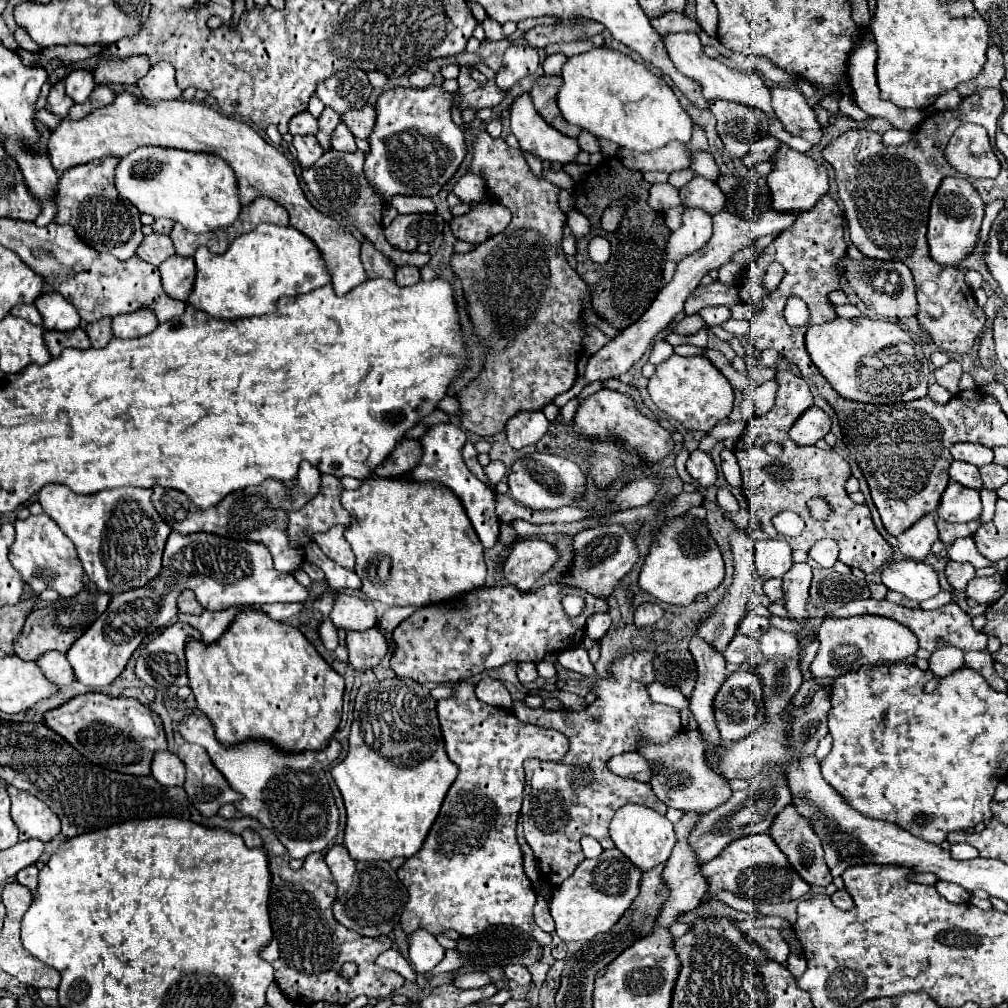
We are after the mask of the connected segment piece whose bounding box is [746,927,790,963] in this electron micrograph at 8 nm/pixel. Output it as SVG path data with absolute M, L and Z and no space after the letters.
M758 927L758 929L750 931L750 933L746 935L746 939L752 941L754 945L762 947L772 961L776 961L776 963L786 963L786 957L788 957L788 953L790 953L790 949L788 949L788 943L784 941L784 937L780 935L778 929Z

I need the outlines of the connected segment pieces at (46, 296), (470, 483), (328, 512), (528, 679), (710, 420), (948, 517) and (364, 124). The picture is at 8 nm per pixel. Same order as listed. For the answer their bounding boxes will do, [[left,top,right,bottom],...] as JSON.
[[34,291,80,331],[402,423,500,549],[288,475,350,545],[518,663,538,683],[648,353,734,433],[938,481,982,523],[342,105,376,139]]

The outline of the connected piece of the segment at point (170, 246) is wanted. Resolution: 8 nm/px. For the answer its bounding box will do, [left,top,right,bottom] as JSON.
[136,233,174,267]

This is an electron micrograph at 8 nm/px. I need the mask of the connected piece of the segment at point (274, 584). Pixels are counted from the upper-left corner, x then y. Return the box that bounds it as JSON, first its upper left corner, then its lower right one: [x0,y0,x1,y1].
[66,533,308,687]

